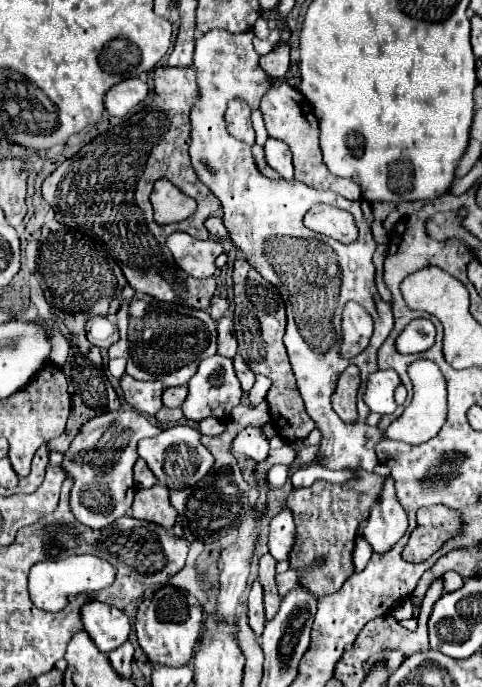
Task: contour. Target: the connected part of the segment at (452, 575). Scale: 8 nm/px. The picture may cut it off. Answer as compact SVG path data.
M446 572L444 574L444 588L446 588L446 592L454 592L454 590L458 590L462 586L464 586L464 578L460 574L456 574L456 572Z

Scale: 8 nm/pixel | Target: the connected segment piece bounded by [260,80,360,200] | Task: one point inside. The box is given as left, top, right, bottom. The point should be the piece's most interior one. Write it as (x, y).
(288, 116)

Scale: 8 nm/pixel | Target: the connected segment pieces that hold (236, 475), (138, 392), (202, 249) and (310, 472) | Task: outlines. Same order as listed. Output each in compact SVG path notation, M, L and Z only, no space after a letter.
M264 400L258 406L238 404L232 410L232 418L228 420L226 430L222 434L218 434L218 436L204 436L202 434L202 444L214 456L214 466L194 486L170 494L170 502L178 510L178 518L180 518L180 524L184 528L184 536L190 542L200 540L204 544L210 544L210 542L226 540L238 530L242 518L250 510L250 500L248 500L250 484L246 482L246 478L244 478L244 474L242 474L242 470L240 470L232 450L230 450L230 442L234 440L234 434L242 426L260 426L260 424L264 424L268 420L270 420L270 410L268 410L268 404Z
M124 374L120 384L124 390L124 400L134 410L154 416L158 412L158 408L162 408L162 400L160 400L160 396L164 392L162 382L142 382L142 380L134 380L128 374Z
M174 232L168 238L168 248L172 250L174 260L178 262L178 268L182 268L186 274L194 278L212 276L216 270L216 256L224 252L220 240L216 240L214 244L214 238L196 240L184 232Z
M310 464L310 466L302 466L292 474L292 486L300 488L300 486L312 486L316 480L330 480L330 482L348 482L354 478L352 470L326 470L324 466L318 464Z

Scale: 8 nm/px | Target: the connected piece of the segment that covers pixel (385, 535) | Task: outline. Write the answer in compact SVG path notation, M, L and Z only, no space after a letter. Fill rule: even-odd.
M386 478L384 490L370 512L368 526L364 528L364 540L376 554L386 554L408 528L408 516L400 502L394 500L394 480Z

